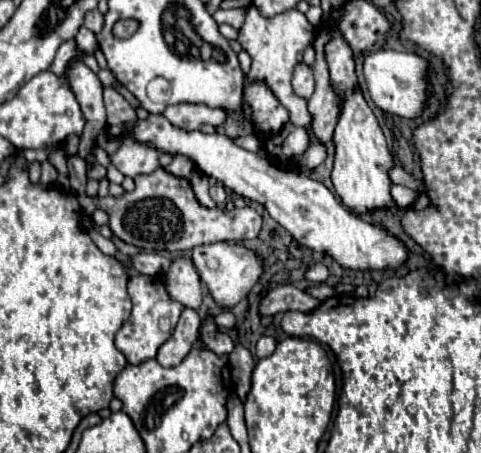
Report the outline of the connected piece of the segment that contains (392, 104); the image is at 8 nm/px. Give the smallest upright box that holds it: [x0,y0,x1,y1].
[363,50,427,118]

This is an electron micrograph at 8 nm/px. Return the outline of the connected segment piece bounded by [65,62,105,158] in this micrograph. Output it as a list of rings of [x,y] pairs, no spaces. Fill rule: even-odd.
[[[75,62],[67,68],[69,86],[81,106],[81,114],[85,120],[85,128],[81,134],[79,156],[85,158],[97,142],[101,128],[105,126],[105,106],[103,106],[103,84],[99,82],[97,74],[87,68],[83,62]]]

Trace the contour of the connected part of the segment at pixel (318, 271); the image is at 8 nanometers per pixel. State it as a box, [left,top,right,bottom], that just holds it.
[305,264,329,284]

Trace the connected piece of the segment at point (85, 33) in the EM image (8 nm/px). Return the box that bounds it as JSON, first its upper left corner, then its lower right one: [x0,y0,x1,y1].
[77,26,97,54]

